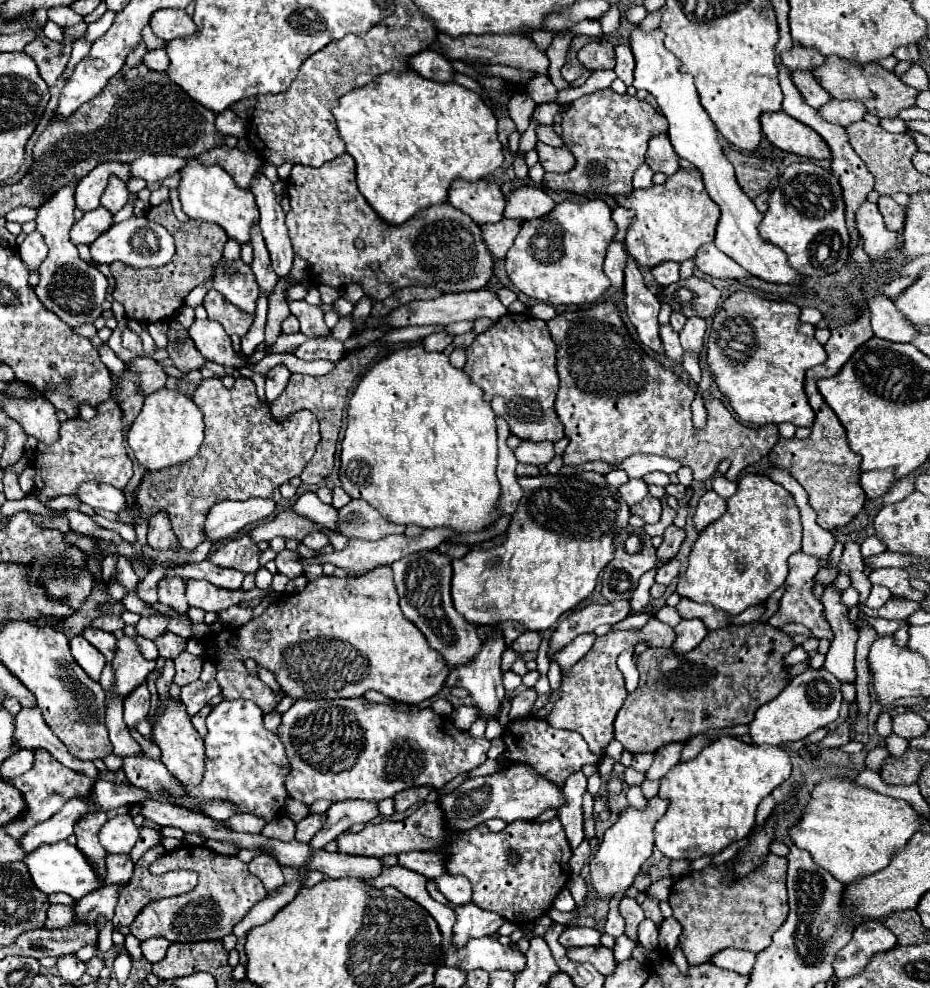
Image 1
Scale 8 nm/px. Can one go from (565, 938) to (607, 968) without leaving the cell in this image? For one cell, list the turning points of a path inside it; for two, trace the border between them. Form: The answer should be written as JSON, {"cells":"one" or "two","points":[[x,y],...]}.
{"cells":"two","points":[[565,950],[574,947],[601,945]]}

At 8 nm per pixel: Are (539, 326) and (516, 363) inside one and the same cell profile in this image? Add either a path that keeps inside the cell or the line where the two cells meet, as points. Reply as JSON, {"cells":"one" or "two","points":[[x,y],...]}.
{"cells":"one","points":[[524,342]]}

